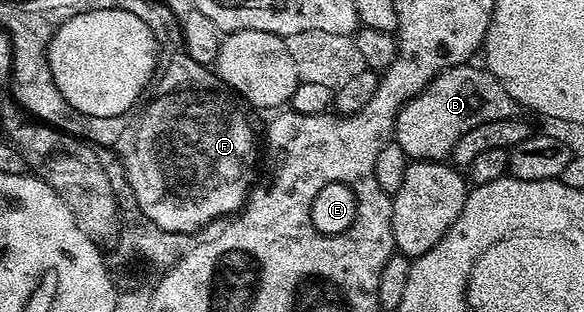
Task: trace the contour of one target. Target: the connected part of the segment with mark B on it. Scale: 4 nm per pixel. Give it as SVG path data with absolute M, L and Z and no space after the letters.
M463 65L461 67L450 67L428 84L423 91L416 93L400 109L394 126L393 142L404 149L407 160L417 161L420 159L433 159L442 161L453 152L456 141L468 133L468 129L476 129L476 125L484 125L484 121L500 121L501 119L512 119L519 114L518 102L500 85L500 81L485 66Z

